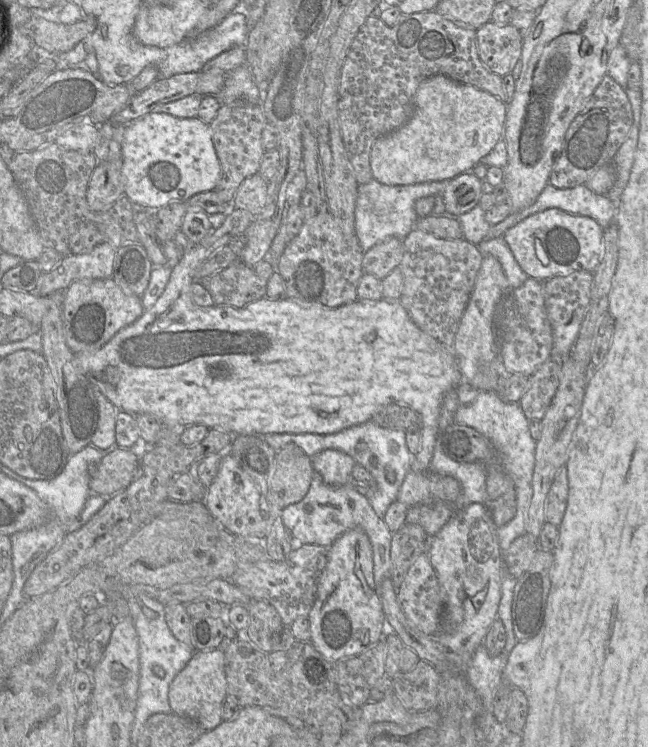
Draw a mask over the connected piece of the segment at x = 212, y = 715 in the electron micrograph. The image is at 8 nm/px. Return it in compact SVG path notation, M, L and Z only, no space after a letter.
M221 647L195 651L186 666L169 686L169 705L173 713L198 722L205 731L212 730L222 721L222 707L227 695L225 654Z

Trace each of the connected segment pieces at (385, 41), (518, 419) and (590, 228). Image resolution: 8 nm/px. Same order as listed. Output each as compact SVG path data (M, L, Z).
M435 10L403 14L394 26L387 26L380 17L370 15L353 41L343 65L339 88L339 120L348 159L359 184L374 179L370 154L374 142L403 126L411 117L415 96L423 80L434 75L444 75L457 82L470 84L487 91L506 104L502 77L491 72L478 54L476 31L464 28Z
M461 382L455 391L459 401L455 423L474 428L491 442L500 464L514 483L515 515L505 525L497 528L499 547L505 551L517 537L525 533L526 517L532 498L536 441L530 434L528 419L519 402L506 402L495 391L478 389L467 382Z
M550 208L526 217L506 230L503 238L523 271L530 278L545 281L575 271L593 273L603 257L603 231L591 217Z

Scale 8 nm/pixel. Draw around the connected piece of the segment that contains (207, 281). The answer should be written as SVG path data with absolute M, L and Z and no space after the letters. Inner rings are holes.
M237 259L228 267L199 281L209 291L215 305L227 305L240 308L266 296L266 286L272 273L273 267L264 259L255 265L247 265Z

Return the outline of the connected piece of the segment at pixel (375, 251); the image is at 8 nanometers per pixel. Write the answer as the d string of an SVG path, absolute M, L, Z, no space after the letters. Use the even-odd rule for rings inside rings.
M389 237L364 252L363 271L382 280L394 268L399 267L402 257L403 240Z

